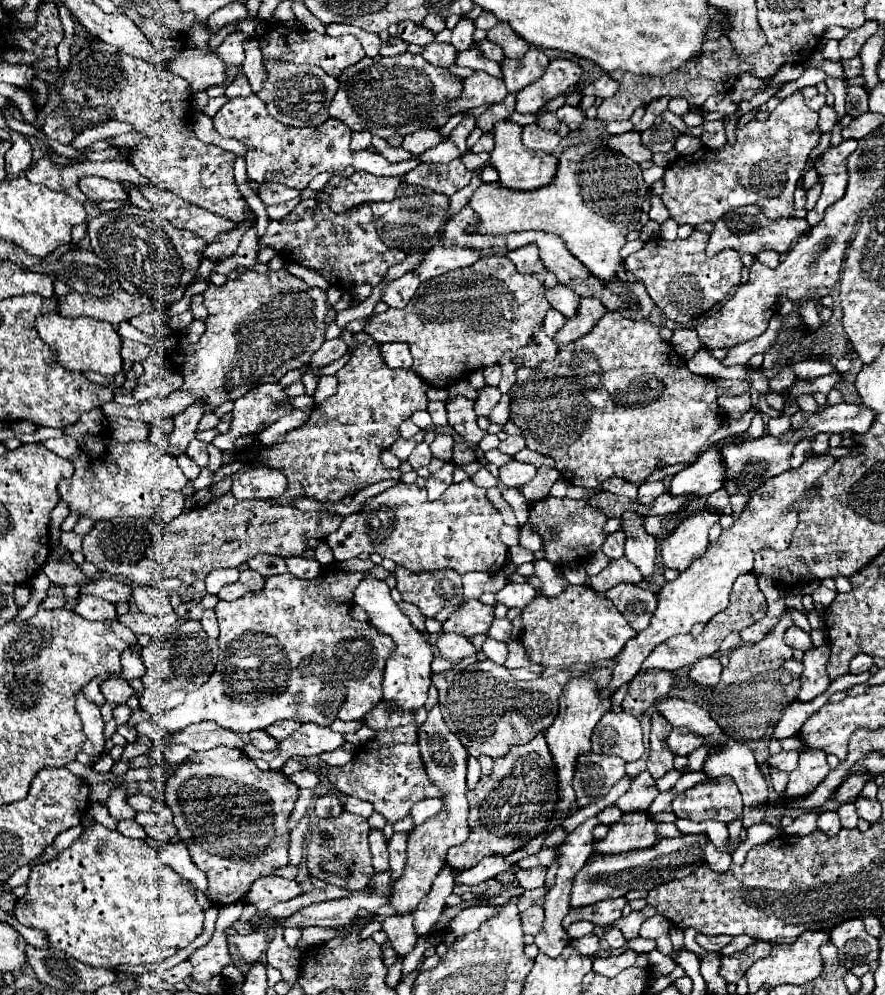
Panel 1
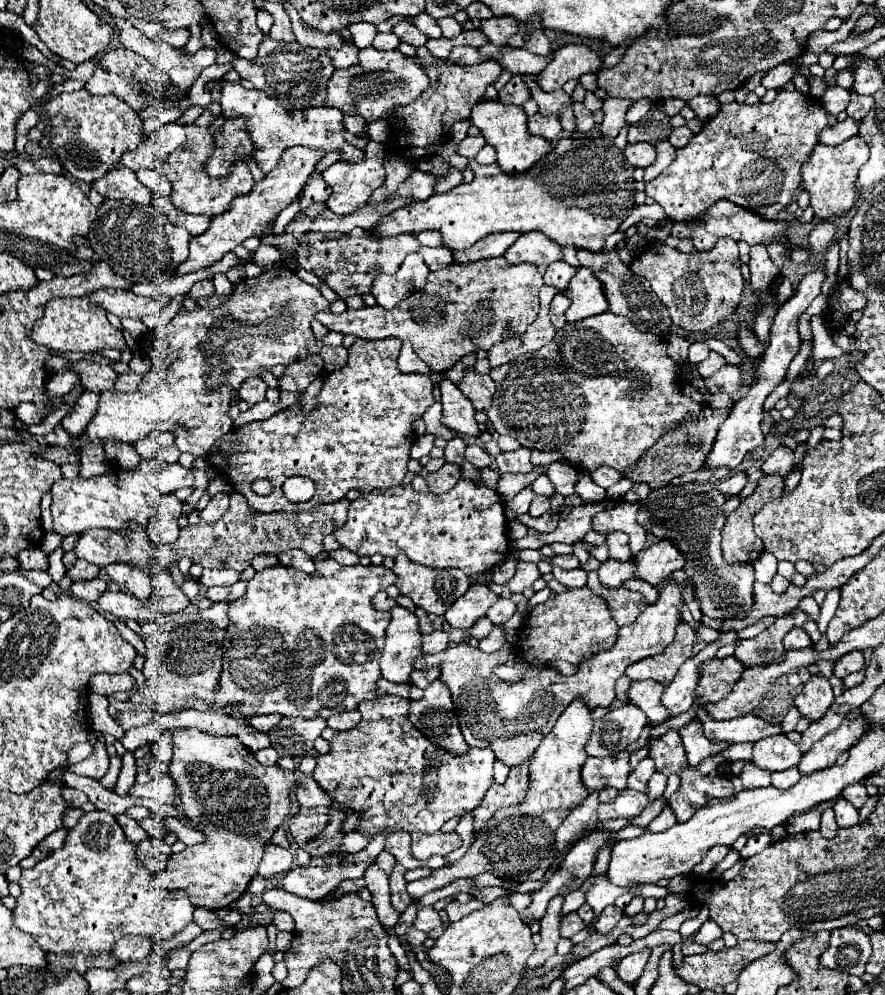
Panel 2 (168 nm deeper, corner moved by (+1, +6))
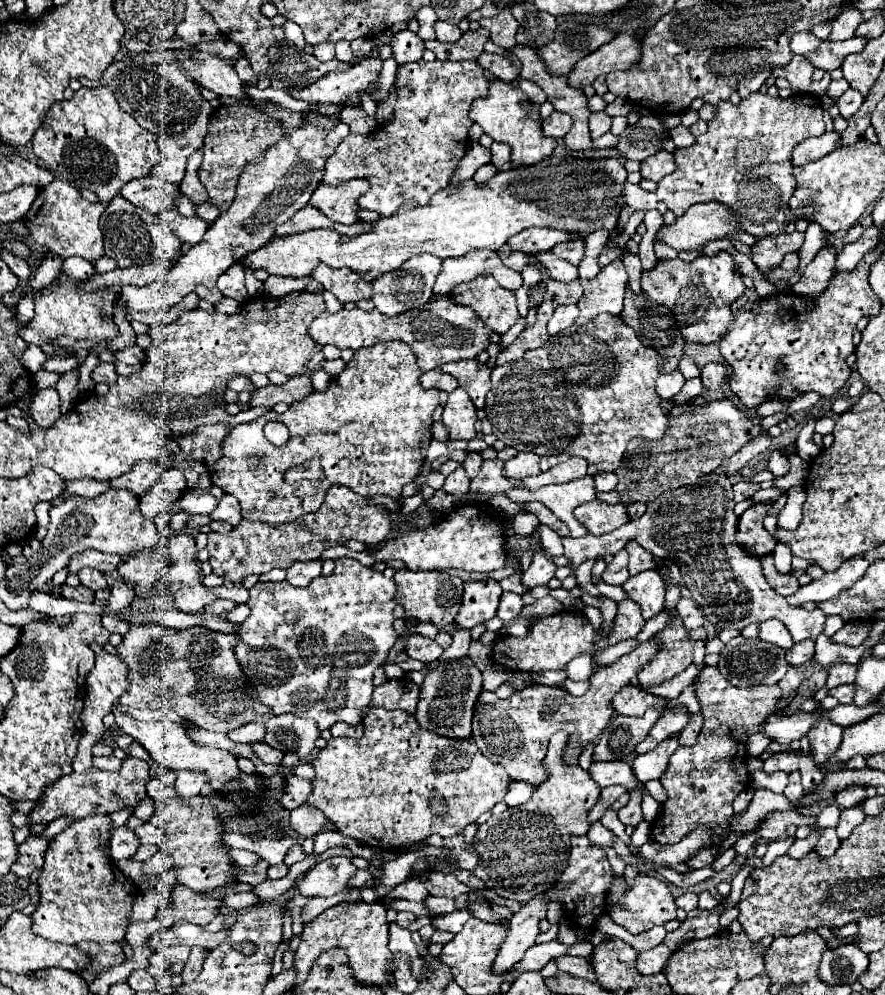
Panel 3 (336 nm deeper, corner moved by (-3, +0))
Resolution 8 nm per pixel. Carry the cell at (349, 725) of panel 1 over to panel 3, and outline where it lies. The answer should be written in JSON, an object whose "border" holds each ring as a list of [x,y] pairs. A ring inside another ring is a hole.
{"border":[[[336,723],[332,729],[330,729],[332,737],[362,737],[364,733],[364,727],[362,725],[346,725],[346,723]]]}

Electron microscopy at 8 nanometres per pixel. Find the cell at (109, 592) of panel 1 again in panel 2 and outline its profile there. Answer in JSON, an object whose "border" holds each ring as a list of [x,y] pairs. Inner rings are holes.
{"border":[[[96,577],[92,581],[84,581],[84,583],[72,583],[70,587],[70,593],[82,601],[88,601],[88,603],[96,603],[98,597],[106,591],[106,581]]]}

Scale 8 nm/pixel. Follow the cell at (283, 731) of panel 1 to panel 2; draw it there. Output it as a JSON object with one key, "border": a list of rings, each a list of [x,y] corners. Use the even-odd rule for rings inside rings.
{"border":[[[276,713],[274,715],[256,715],[248,721],[248,725],[260,733],[268,733],[280,719],[282,719],[282,715],[276,715]]]}

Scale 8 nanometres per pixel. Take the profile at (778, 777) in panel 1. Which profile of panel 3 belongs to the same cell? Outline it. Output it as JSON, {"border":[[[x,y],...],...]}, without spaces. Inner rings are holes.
{"border":[[[794,771],[788,775],[788,785],[784,789],[784,795],[790,799],[790,801],[798,801],[798,797],[802,797],[802,783],[800,783],[800,773]]]}

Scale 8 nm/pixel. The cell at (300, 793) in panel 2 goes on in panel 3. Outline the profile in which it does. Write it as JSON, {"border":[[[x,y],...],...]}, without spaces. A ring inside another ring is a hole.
{"border":[[[290,775],[288,785],[286,785],[286,793],[282,795],[282,805],[286,809],[296,809],[308,801],[310,793],[312,793],[312,781]]]}

